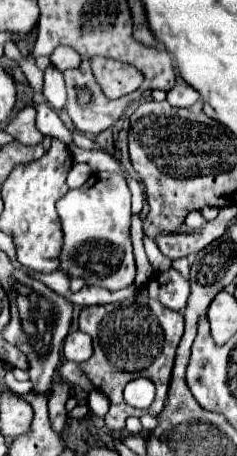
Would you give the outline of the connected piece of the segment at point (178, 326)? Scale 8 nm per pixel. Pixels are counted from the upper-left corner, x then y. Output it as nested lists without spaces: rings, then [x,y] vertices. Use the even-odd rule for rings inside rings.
[[[136,295],[130,299],[118,301],[118,303],[84,307],[80,311],[78,321],[80,321],[80,331],[92,335],[92,339],[94,339],[94,355],[80,367],[90,377],[94,387],[110,399],[110,411],[104,417],[106,427],[120,433],[124,429],[126,419],[132,415],[142,417],[144,413],[150,413],[150,415],[158,417],[164,407],[164,401],[166,401],[176,347],[178,347],[178,341],[184,331],[182,315],[178,311],[170,311],[156,299]],[[134,377],[146,377],[156,387],[156,397],[148,409],[130,407],[130,405],[126,405],[126,401],[122,397],[126,383],[132,381]]]

